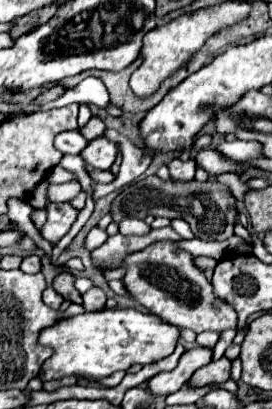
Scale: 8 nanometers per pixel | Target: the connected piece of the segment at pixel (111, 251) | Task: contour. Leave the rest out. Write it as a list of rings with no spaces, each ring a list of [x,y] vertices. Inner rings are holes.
[[[171,226],[153,230],[145,236],[123,236],[123,234],[115,234],[109,236],[107,242],[103,242],[97,250],[91,252],[91,262],[95,266],[109,266],[113,268],[115,264],[119,264],[121,260],[125,260],[127,256],[135,254],[135,250],[143,250],[149,244],[157,242],[157,240],[181,240],[177,232],[173,232]]]

